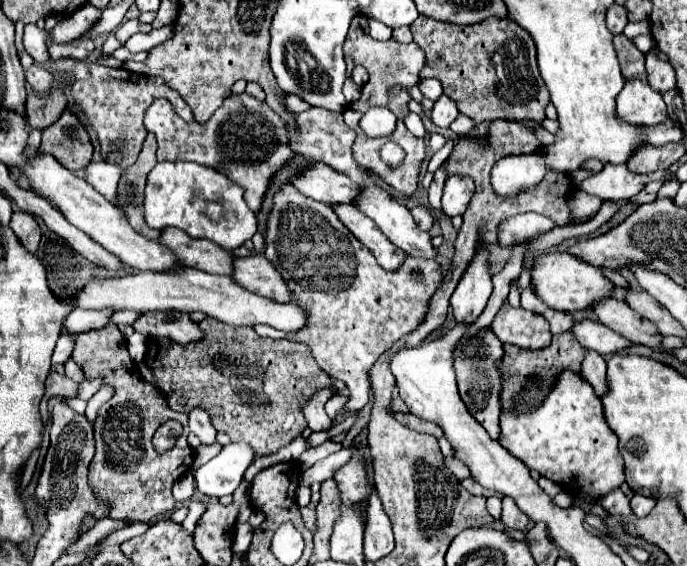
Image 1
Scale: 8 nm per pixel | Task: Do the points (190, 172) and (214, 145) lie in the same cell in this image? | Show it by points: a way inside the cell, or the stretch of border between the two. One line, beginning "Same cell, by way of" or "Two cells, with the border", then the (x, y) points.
Two cells, with the border (158, 162), (192, 161), (220, 171), (233, 183), (240, 185), (245, 190), (245, 201), (249, 209), (256, 216)

